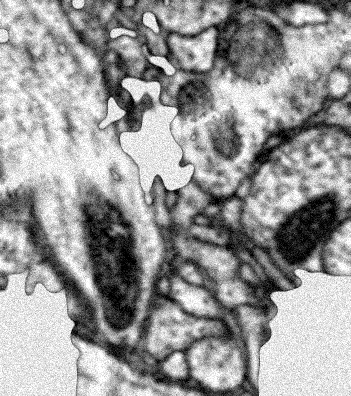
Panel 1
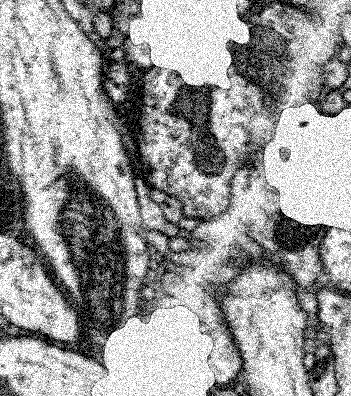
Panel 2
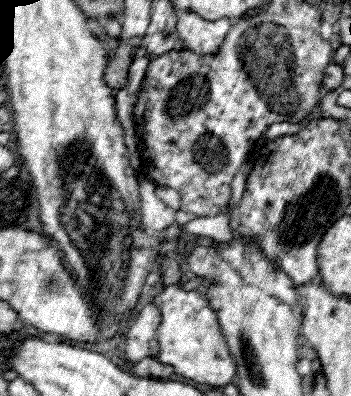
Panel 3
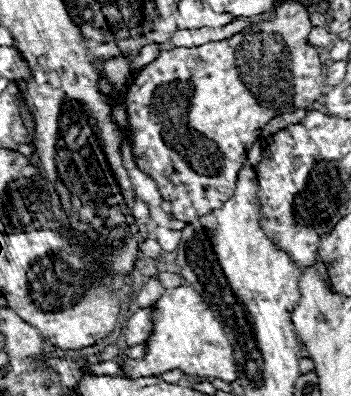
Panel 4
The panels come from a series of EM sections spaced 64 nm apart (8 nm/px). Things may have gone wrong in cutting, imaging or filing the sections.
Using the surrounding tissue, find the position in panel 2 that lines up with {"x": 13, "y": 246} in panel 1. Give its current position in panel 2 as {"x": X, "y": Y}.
{"x": 0, "y": 257}

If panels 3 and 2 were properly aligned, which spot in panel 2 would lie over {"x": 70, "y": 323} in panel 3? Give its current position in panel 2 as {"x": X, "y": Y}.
{"x": 65, "y": 330}

